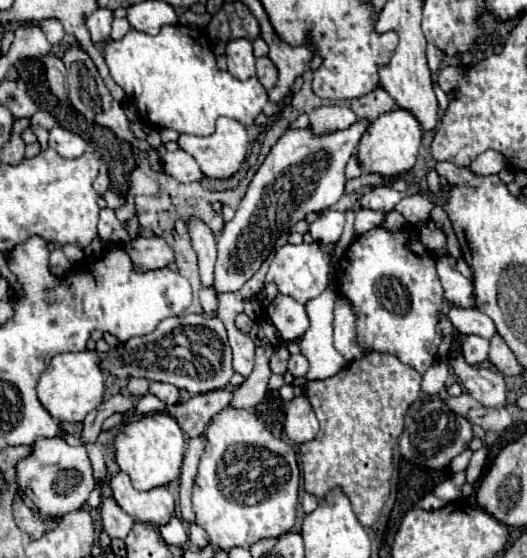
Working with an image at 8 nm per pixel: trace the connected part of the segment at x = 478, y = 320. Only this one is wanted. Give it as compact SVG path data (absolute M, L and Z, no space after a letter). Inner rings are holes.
M450 305L448 317L450 317L452 325L458 329L458 333L462 333L462 335L480 335L484 339L492 339L492 335L496 333L494 321L488 315L480 313L476 307L458 309L458 305Z

